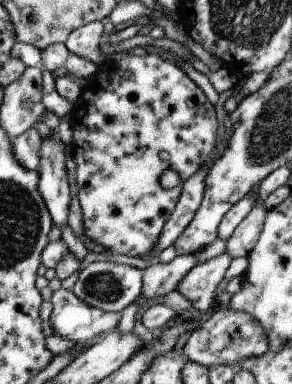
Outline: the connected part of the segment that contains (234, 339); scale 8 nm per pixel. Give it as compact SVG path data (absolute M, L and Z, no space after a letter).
M227 306L210 313L198 329L195 329L187 340L183 351L190 361L206 367L234 365L250 357L260 357L268 353L268 335L258 321L245 311L238 311Z

